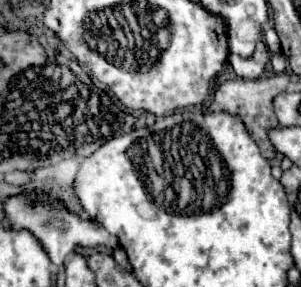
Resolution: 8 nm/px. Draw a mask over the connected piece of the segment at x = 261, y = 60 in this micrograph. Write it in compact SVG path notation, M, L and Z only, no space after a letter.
M258 41L256 51L254 51L254 55L250 59L242 59L242 57L238 57L234 53L230 55L230 63L232 63L234 71L244 79L258 79L264 73L268 61L270 61L270 51L268 51L264 41Z

